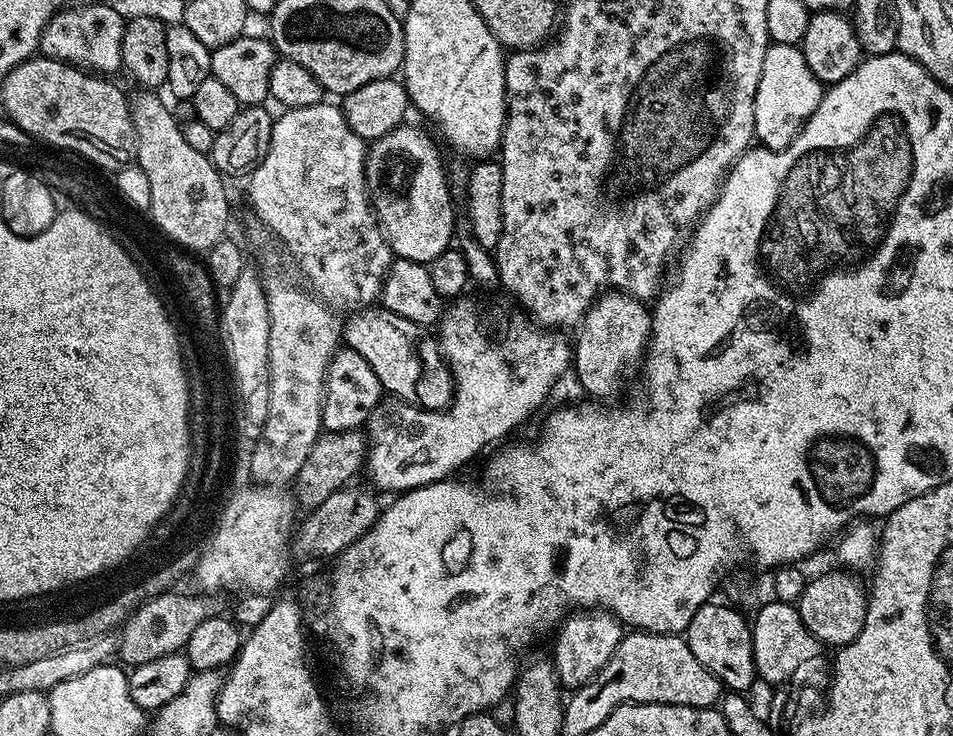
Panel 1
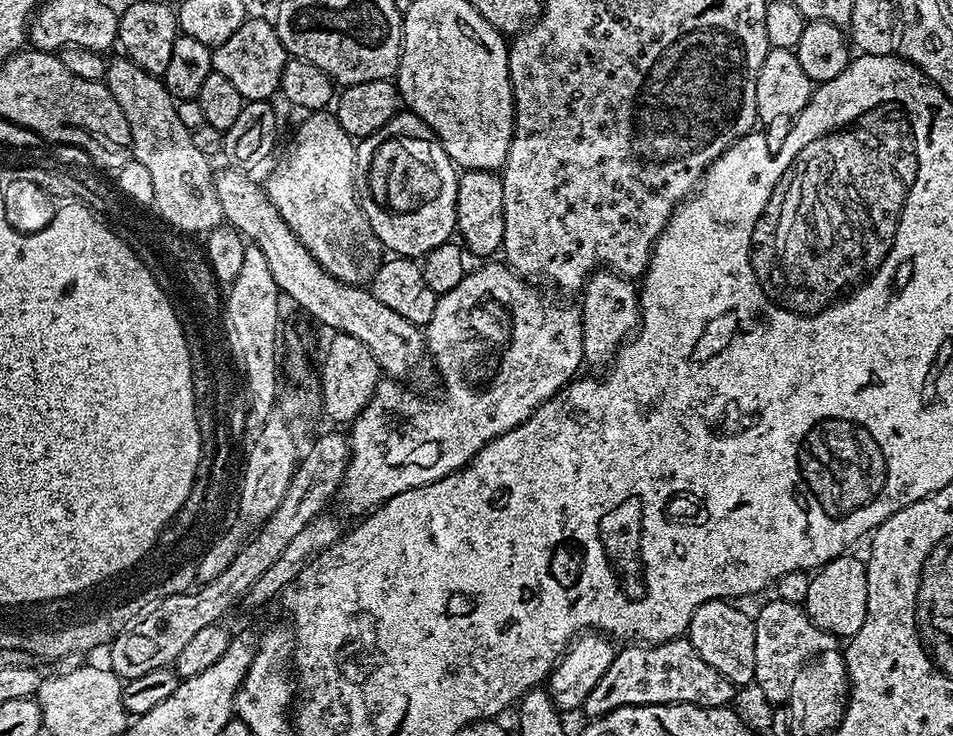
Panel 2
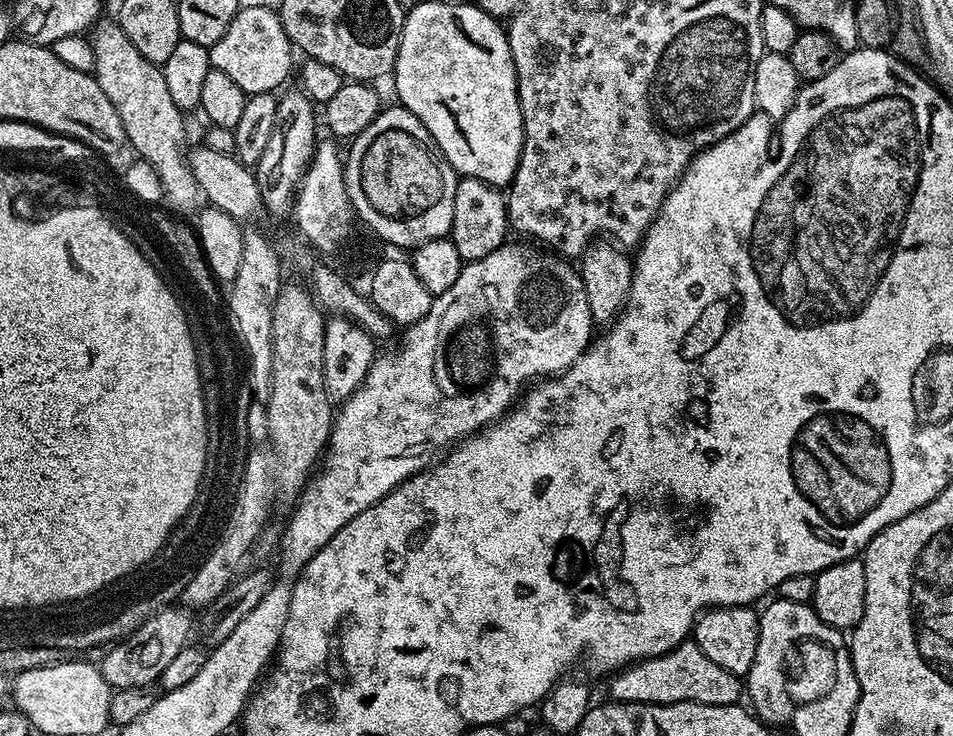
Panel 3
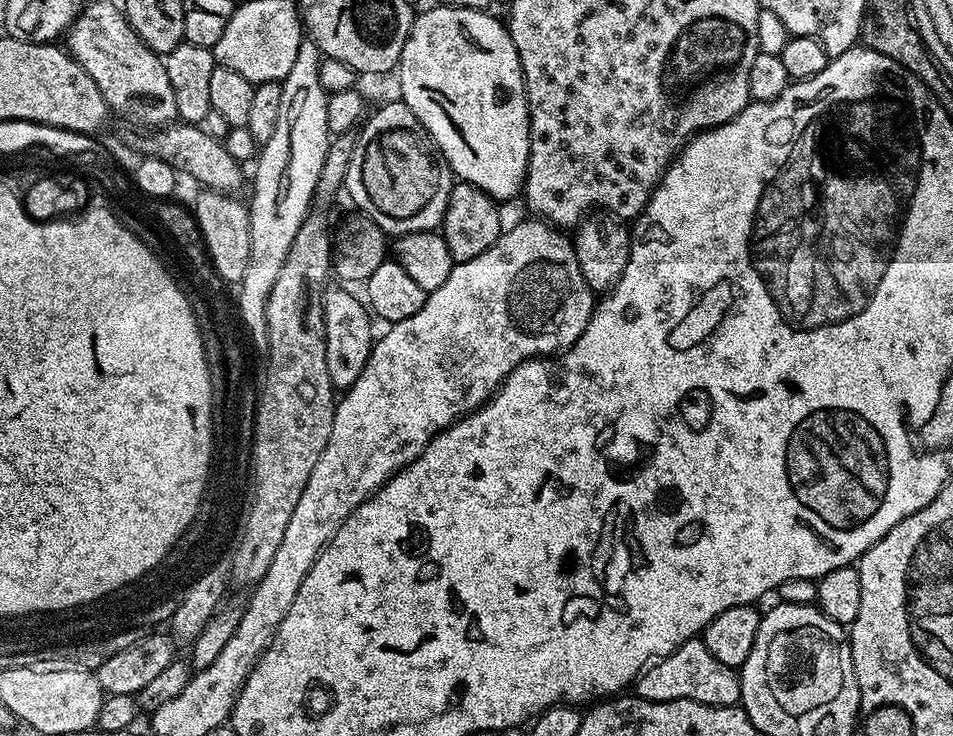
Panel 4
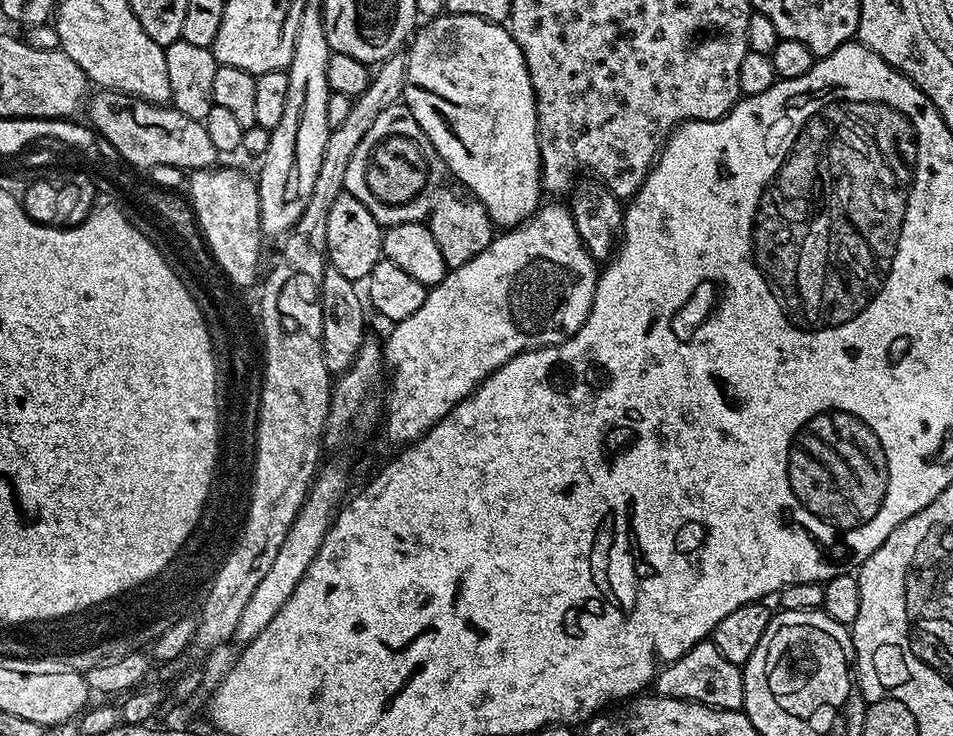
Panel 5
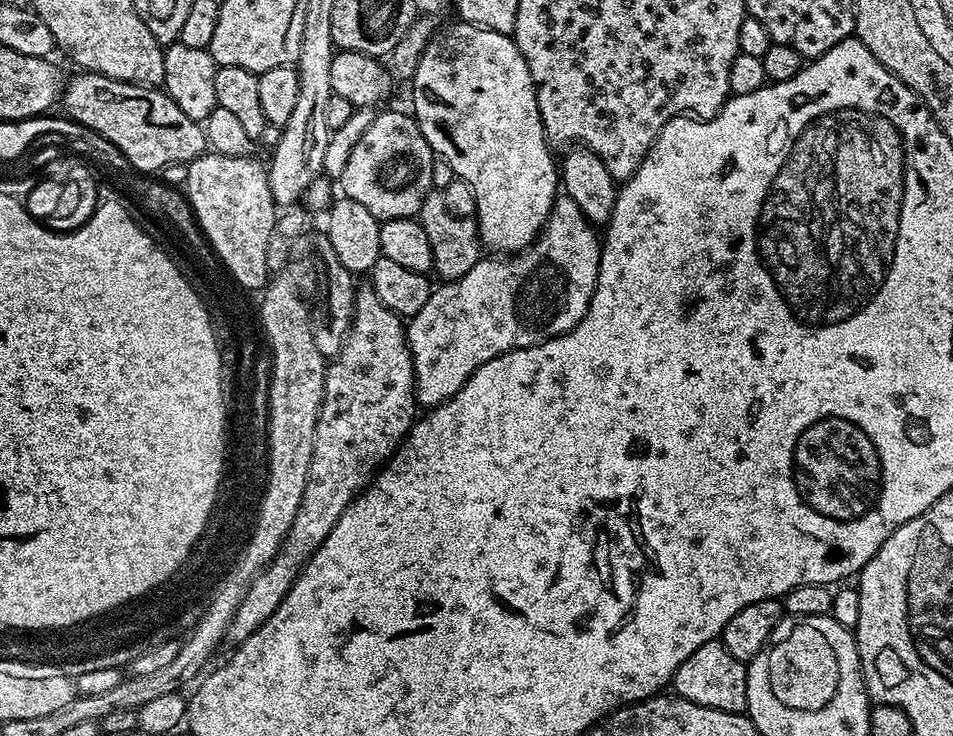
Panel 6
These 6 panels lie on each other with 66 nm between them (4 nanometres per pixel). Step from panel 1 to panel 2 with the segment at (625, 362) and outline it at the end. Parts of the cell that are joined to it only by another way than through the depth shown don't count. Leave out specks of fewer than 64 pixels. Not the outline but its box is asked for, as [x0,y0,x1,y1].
[578,270,640,369]

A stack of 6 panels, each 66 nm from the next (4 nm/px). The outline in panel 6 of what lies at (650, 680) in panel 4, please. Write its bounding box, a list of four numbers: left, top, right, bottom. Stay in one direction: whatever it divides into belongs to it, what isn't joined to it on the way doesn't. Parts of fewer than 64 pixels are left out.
[671,639,748,713]

